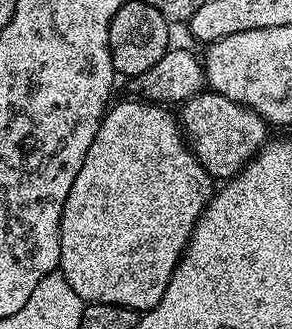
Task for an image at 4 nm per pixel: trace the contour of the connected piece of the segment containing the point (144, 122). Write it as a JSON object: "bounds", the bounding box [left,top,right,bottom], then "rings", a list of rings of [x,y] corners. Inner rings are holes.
{"bounds":[58,100,216,312],"rings":[[[145,100],[130,101],[134,102],[115,101],[107,109],[106,115],[102,117],[100,128],[96,132],[96,140],[92,140],[92,148],[88,148],[88,156],[84,156],[84,164],[80,164],[80,172],[76,172],[76,180],[72,180],[72,192],[68,192],[68,200],[64,200],[64,212],[60,220],[60,260],[58,264],[60,271],[67,278],[68,284],[84,303],[103,302],[145,312],[156,304],[160,304],[160,296],[164,296],[164,290],[168,288],[168,280],[172,280],[172,272],[178,266],[178,261],[182,259],[186,245],[190,243],[194,225],[200,220],[204,208],[216,193],[216,182],[206,171],[204,164],[200,164],[200,160],[190,151],[179,119],[175,115],[173,118],[166,111],[169,109],[165,105]]]}

